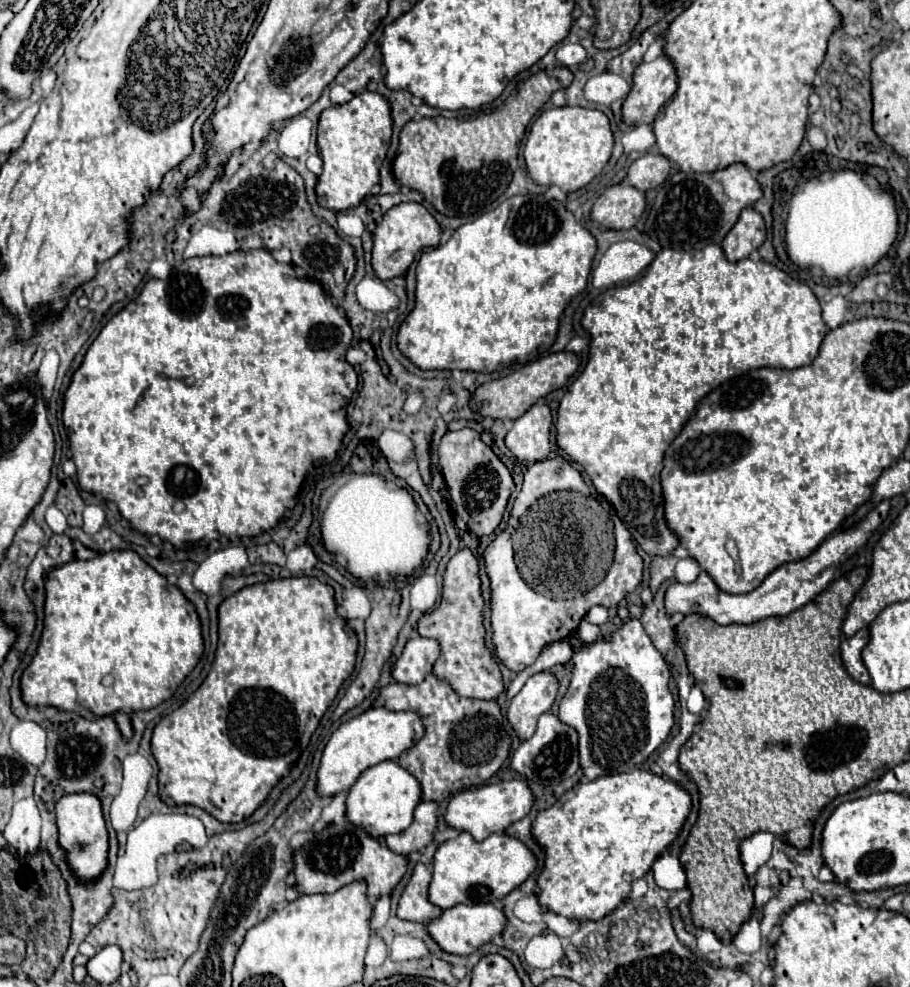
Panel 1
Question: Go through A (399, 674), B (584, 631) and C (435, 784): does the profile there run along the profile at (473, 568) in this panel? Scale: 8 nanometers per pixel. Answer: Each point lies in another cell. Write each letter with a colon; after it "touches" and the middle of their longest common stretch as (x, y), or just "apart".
A: touches (439, 646)
B: apart
C: touches (457, 692)

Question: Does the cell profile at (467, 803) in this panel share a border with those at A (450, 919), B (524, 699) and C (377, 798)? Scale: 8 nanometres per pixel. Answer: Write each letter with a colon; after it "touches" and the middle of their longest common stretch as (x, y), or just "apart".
A: apart
B: apart
C: apart

